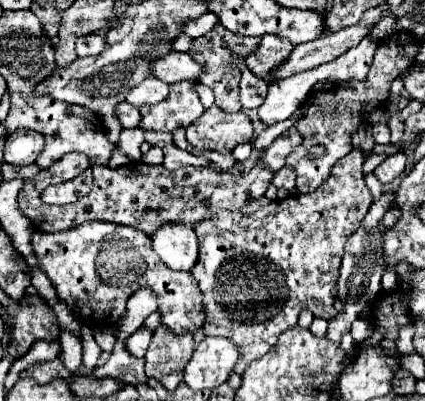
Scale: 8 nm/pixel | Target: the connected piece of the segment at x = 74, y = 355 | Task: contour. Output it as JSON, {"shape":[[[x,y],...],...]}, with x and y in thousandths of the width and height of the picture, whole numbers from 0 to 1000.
{"shape":[[[146,823],[141,833],[141,858],[146,858],[146,903],[160,913],[165,928],[179,928],[193,908],[193,858],[188,843],[174,828]]]}

